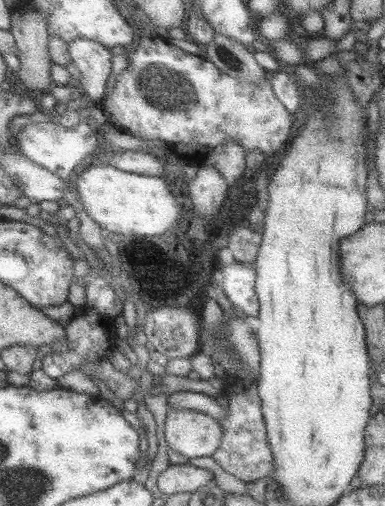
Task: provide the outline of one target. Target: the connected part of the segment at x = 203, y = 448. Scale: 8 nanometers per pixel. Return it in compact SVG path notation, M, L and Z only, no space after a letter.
M168 406L165 440L185 457L212 456L220 448L224 429L217 418L193 409Z

